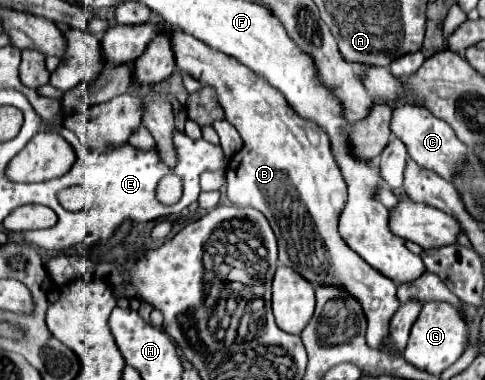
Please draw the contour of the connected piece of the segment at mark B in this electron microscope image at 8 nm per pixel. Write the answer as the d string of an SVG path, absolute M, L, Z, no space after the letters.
M153 16L153 22L159 24L157 34L171 36L177 70L215 88L227 120L243 138L243 148L229 160L225 172L229 202L263 212L275 232L279 262L283 266L293 268L313 286L331 284L343 288L349 296L355 296L367 316L367 344L383 350L389 320L399 308L395 296L397 286L363 262L357 252L351 252L339 236L339 212L343 212L343 204L347 204L347 184L335 164L327 132L323 132L313 120L295 116L287 98L277 88L271 88L263 76L255 76L255 72L235 58L187 36L183 30L167 26L165 20L157 16Z

